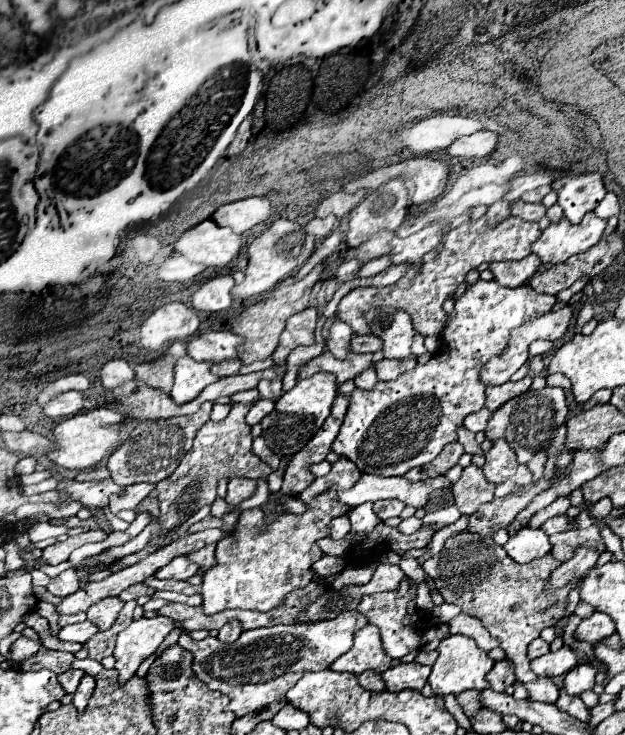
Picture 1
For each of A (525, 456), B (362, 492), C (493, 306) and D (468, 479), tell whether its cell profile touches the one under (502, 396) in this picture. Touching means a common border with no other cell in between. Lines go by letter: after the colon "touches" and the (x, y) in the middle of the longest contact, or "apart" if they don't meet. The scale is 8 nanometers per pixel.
A: touches (511, 399)
B: apart
C: touches (484, 395)
D: apart

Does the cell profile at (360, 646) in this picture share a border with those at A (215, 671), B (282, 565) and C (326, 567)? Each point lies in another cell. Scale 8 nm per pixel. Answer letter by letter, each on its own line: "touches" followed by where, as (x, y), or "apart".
A: touches (349, 648)
B: apart
C: apart

